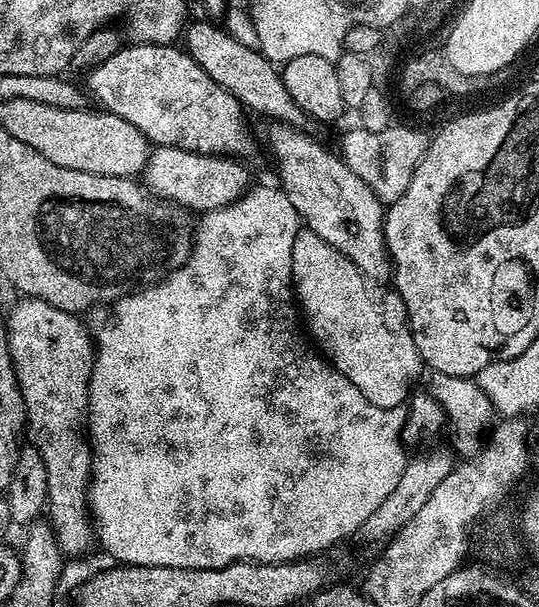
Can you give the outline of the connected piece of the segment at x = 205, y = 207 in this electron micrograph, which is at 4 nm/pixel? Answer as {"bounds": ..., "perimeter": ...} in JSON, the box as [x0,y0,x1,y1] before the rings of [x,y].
{"bounds":[144,146,251,213],"perimeter":[[[155,146],[146,162],[144,185],[161,199],[179,203],[191,213],[205,213],[228,205],[251,186],[250,171],[243,160],[228,155],[192,153],[179,147]]]}

